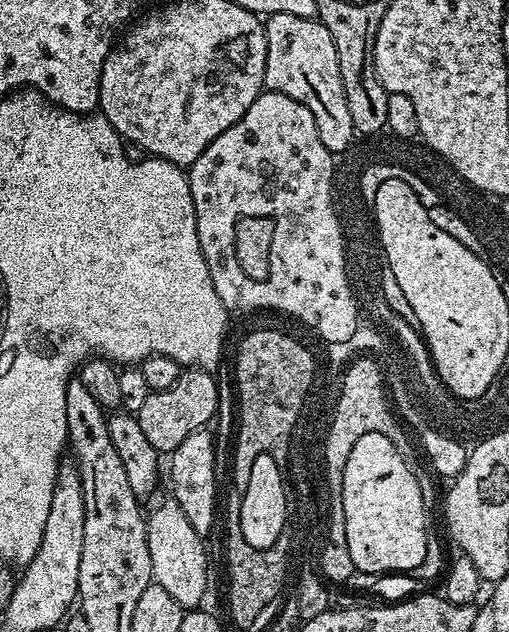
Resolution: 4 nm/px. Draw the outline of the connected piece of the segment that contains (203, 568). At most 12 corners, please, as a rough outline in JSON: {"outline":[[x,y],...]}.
{"outline":[[173,499],[146,514],[154,584],[190,611],[207,593],[204,538]]}

